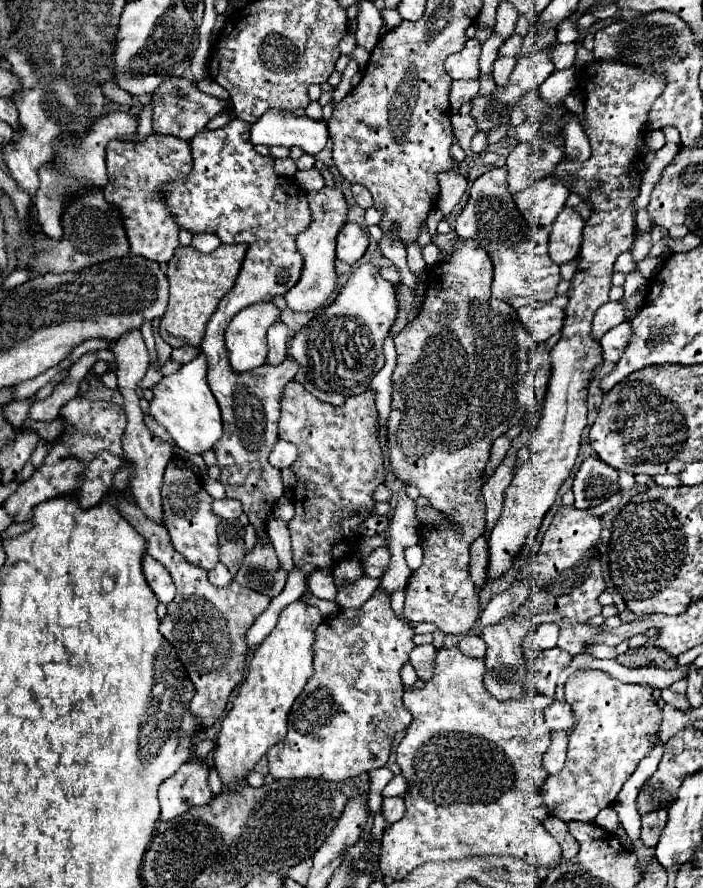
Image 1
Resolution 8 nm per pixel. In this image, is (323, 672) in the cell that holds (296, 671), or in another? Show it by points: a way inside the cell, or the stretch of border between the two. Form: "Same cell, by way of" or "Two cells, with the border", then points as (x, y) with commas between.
Two cells, with the border (287, 725), (288, 714), (294, 705), (294, 700), (303, 693), (308, 678), (314, 673), (312, 646), (315, 644), (316, 630), (325, 618)

